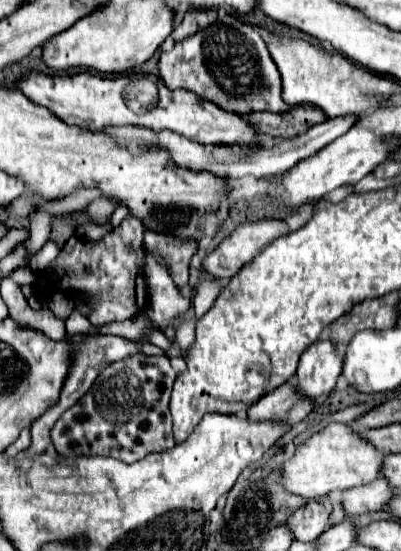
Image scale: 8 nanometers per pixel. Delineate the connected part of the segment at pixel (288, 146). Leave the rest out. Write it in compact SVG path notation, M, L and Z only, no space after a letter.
M357 115L333 117L333 119L327 119L327 121L311 127L303 135L297 135L293 139L275 139L271 147L257 147L257 151L255 149L247 149L247 147L209 147L207 149L205 145L193 143L193 141L189 141L189 139L185 139L181 135L175 135L171 131L155 133L155 131L143 129L143 127L111 127L111 129L105 129L105 133L115 137L115 139L119 139L127 147L131 147L133 153L139 147L161 145L161 147L165 147L173 155L175 163L181 165L181 167L189 167L189 169L197 169L197 171L211 171L211 173L215 173L219 177L227 177L227 179L239 179L239 177L245 177L245 175L255 175L257 179L261 179L261 177L271 177L271 175L285 173L293 165L297 165L301 159L307 159L307 157L315 155L329 141L335 141L337 137L347 133L357 119L359 119Z

